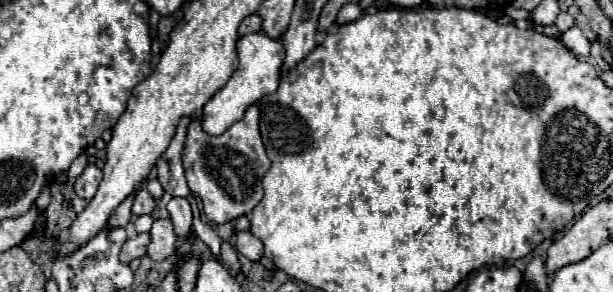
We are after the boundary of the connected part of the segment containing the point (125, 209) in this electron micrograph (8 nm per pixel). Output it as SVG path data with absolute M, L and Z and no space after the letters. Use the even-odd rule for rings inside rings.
M131 193L131 195L127 195L127 199L115 209L115 213L111 215L111 219L109 219L109 227L117 227L117 225L127 225L129 221L131 221L131 207L133 207L133 197L135 193Z

